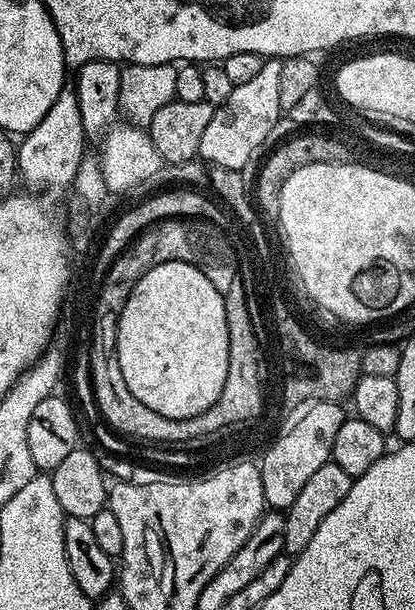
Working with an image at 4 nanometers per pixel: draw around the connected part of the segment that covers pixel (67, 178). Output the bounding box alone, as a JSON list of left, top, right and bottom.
[17,85,88,192]

